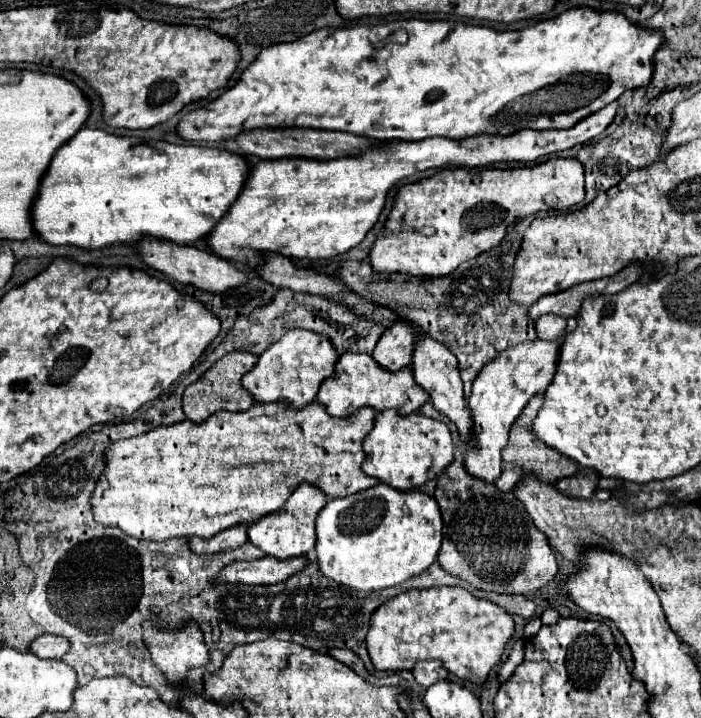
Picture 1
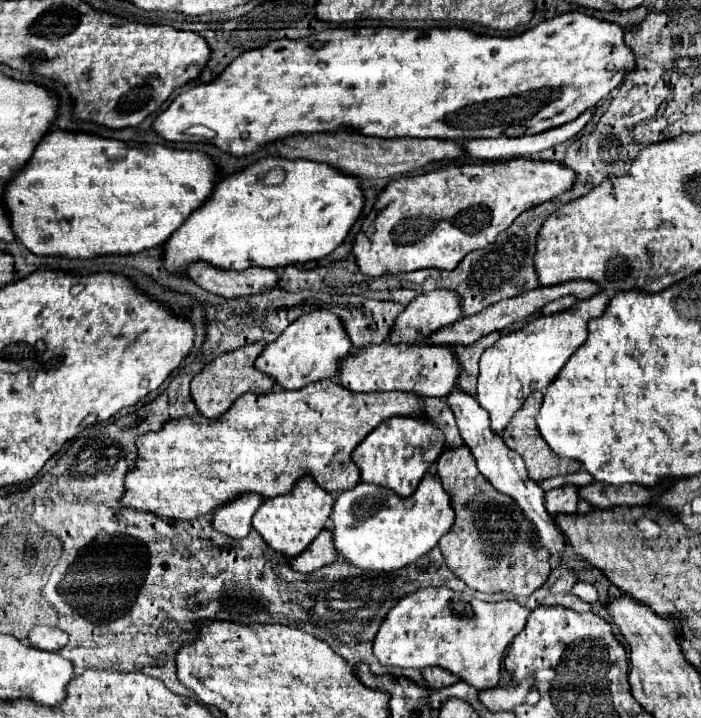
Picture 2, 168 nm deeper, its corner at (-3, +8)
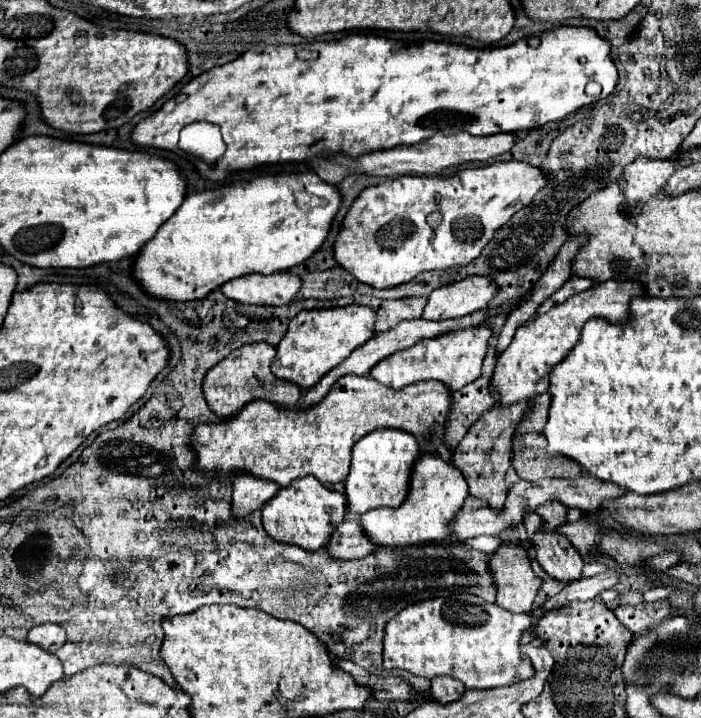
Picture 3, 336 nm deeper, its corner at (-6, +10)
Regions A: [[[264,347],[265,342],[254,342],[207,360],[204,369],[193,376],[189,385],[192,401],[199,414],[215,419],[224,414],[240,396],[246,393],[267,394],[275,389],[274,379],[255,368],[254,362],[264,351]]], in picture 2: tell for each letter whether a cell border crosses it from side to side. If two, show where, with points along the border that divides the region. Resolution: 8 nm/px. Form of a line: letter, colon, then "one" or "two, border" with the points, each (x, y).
A: one

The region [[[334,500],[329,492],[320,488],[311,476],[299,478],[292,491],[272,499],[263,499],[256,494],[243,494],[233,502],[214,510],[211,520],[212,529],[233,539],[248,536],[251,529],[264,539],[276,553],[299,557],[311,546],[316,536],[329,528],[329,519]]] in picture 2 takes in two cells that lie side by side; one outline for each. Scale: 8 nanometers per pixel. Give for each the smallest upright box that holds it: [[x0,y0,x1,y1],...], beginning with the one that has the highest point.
[[252,476,334,557],[212,494,263,539]]

